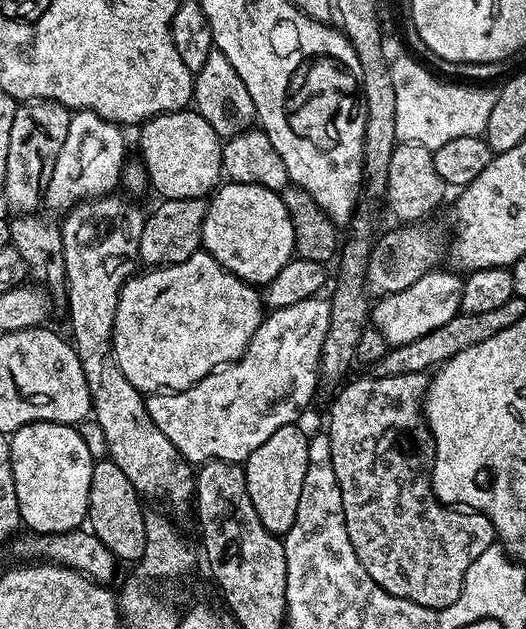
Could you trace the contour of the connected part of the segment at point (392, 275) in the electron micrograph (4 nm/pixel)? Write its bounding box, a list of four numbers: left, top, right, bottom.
[364,221,446,297]

